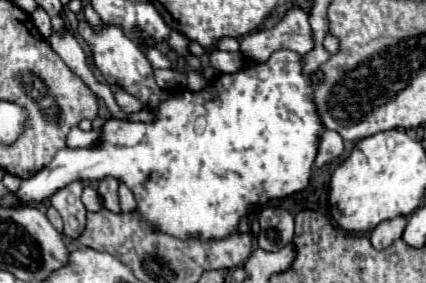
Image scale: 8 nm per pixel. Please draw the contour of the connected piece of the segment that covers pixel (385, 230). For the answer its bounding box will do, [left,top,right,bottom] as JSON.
[369,217,407,251]

